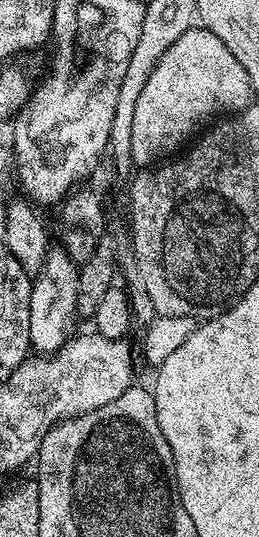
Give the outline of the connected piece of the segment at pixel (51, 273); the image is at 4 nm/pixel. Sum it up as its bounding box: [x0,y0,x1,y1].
[29,247,80,354]

